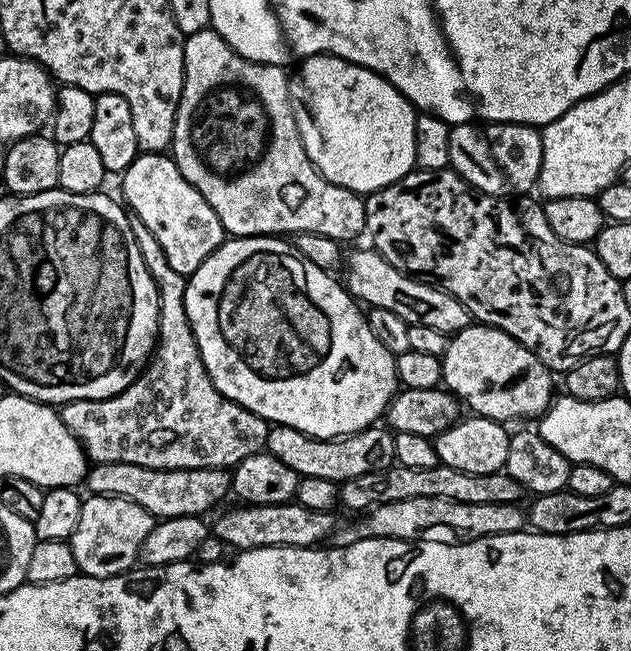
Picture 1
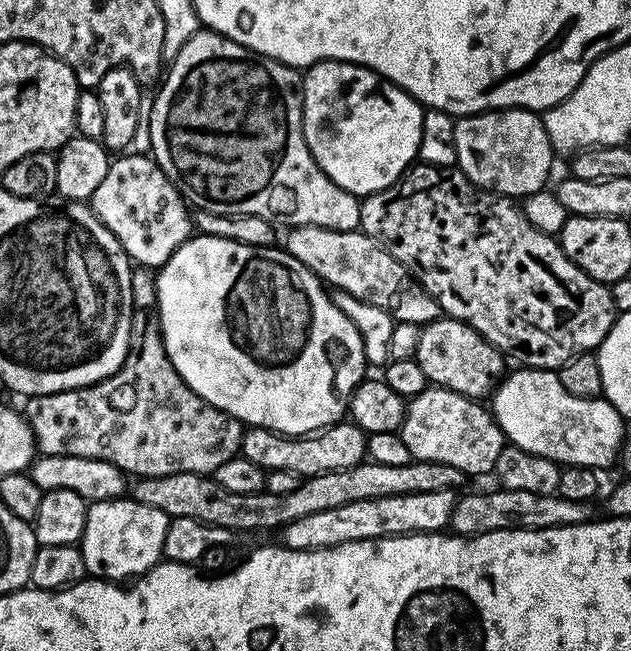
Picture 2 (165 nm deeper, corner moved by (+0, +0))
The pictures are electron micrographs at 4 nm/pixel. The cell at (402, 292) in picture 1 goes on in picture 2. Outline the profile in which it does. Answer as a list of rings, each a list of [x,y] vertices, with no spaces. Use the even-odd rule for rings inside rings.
[[[298,226],[289,227],[285,232],[288,233],[282,241],[284,251],[298,258],[298,262],[302,262],[302,266],[309,268],[325,285],[386,310],[396,322],[414,322],[423,326],[441,319],[436,299],[411,272],[407,272],[398,258],[381,248],[363,230],[339,232],[318,226]]]

